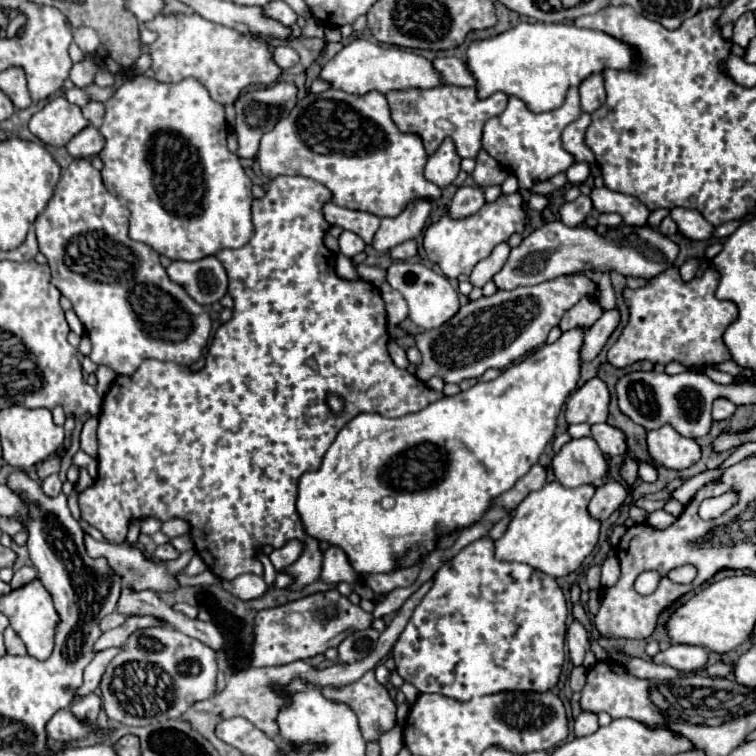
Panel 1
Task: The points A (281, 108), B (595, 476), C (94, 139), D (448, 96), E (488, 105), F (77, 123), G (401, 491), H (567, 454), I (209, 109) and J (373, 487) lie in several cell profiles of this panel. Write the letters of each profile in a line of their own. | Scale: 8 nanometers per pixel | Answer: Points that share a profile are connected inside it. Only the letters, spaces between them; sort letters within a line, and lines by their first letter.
A
B H
C
D E
F
G J
I

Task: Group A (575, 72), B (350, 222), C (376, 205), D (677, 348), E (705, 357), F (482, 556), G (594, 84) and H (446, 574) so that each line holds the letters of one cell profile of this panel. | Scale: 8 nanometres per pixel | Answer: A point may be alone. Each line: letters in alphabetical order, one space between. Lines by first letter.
A
B
C
D E
F H
G

